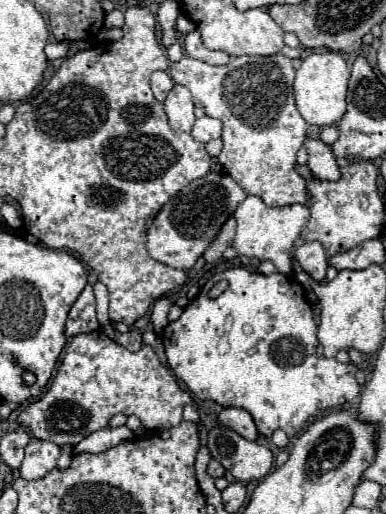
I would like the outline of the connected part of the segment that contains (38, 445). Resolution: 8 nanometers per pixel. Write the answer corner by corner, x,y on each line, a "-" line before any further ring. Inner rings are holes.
31,440
25,448
25,460
19,468
19,476
25,480
39,480
47,476
55,466
57,458
61,454
61,448
47,440

